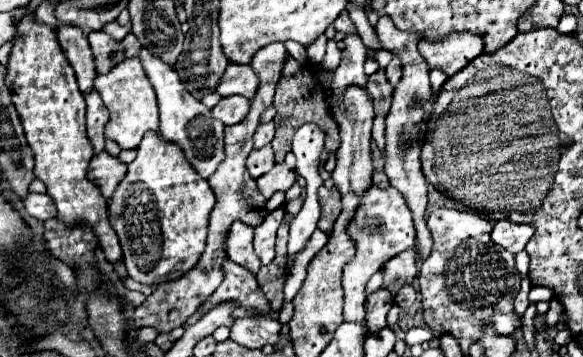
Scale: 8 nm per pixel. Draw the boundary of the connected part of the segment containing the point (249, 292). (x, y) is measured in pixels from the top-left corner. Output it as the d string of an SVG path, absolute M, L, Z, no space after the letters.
M228 256L224 258L222 264L222 272L224 272L224 280L222 284L216 288L216 292L212 292L212 296L188 318L188 324L196 324L204 312L208 312L212 306L226 302L226 300L234 300L244 308L252 308L258 310L260 314L268 314L270 306L268 300L264 298L264 294L258 288L258 282L254 278L252 272L240 268L240 264L232 264L232 260L228 260Z

